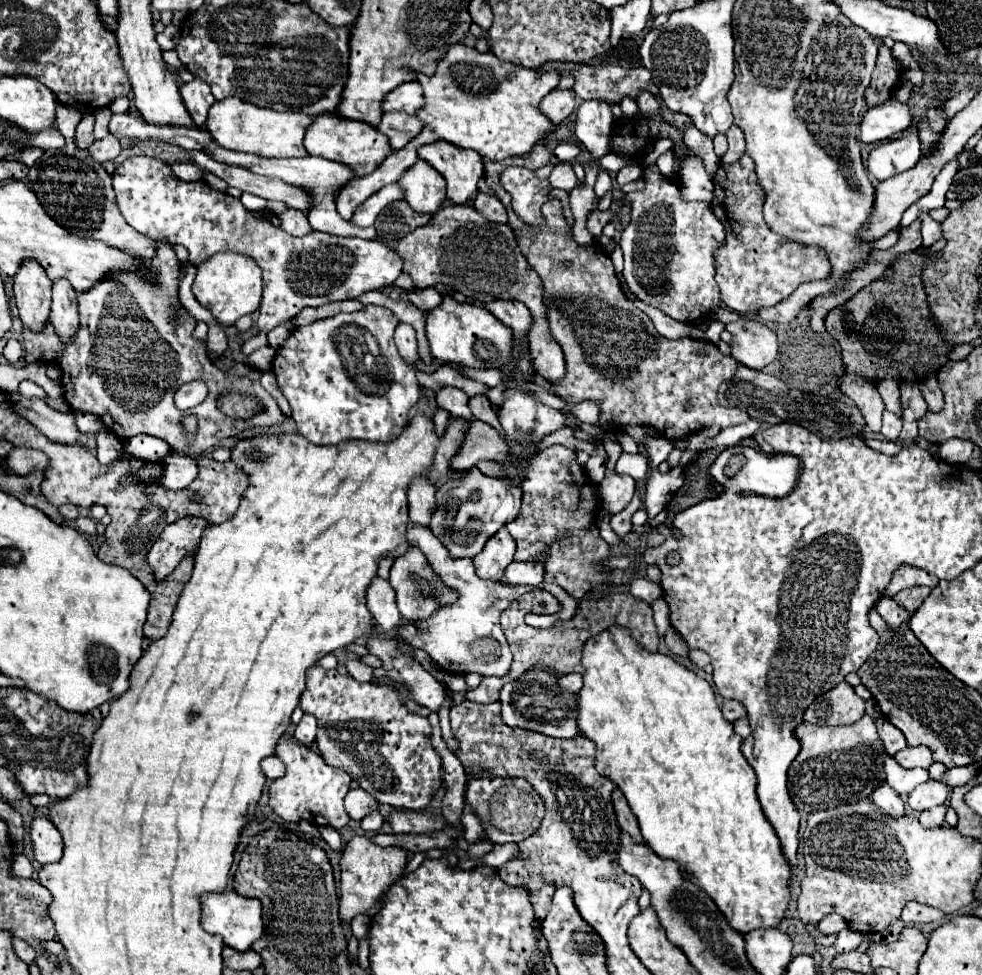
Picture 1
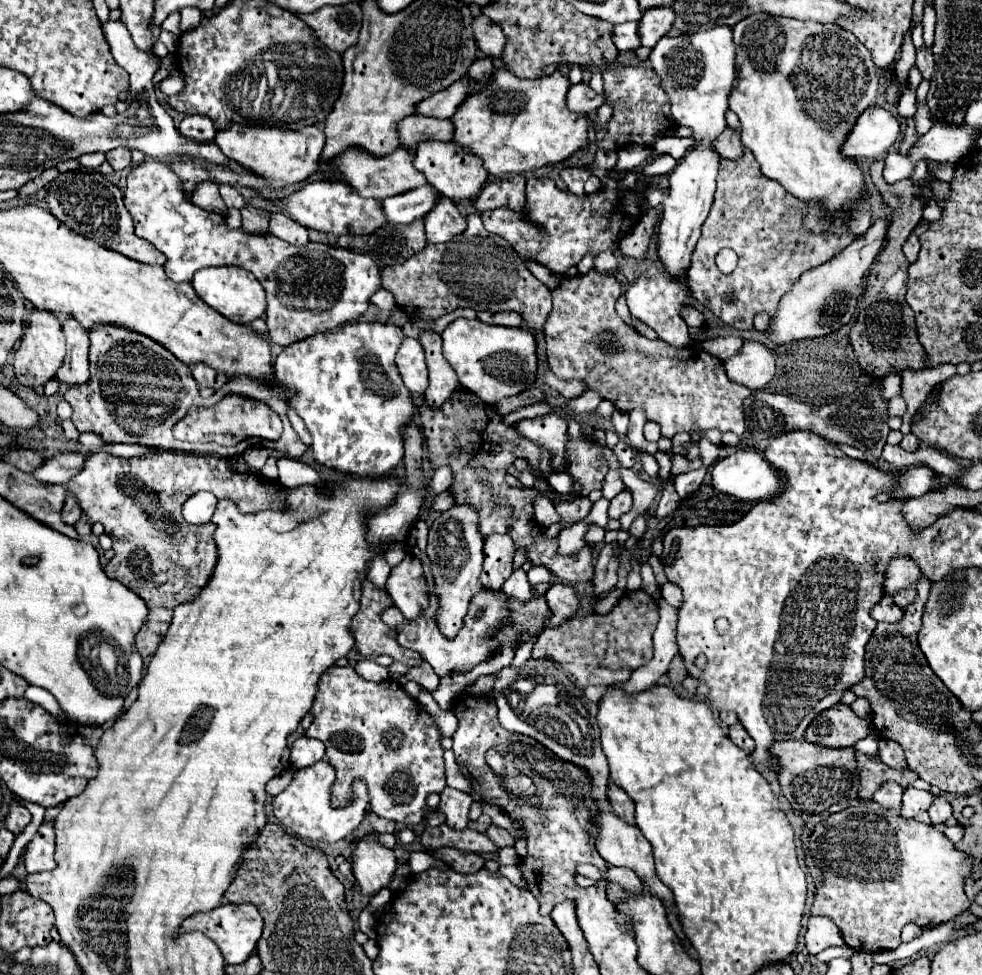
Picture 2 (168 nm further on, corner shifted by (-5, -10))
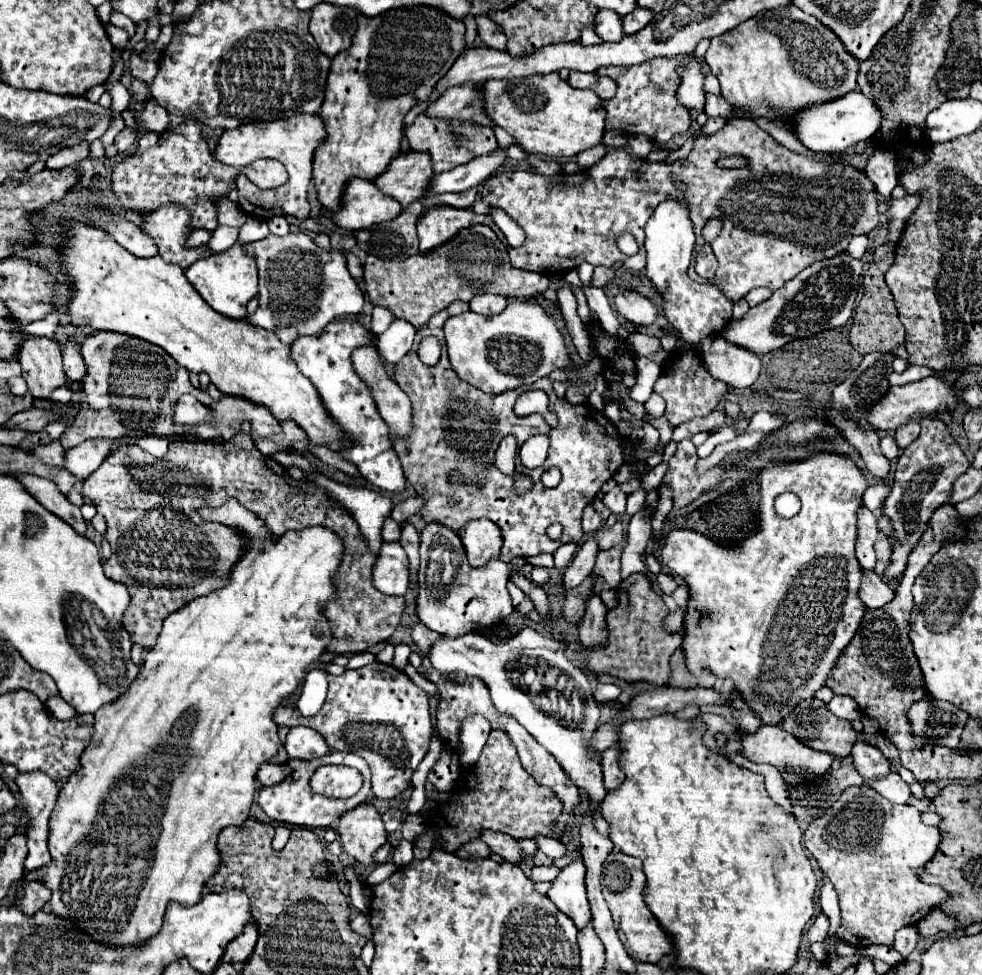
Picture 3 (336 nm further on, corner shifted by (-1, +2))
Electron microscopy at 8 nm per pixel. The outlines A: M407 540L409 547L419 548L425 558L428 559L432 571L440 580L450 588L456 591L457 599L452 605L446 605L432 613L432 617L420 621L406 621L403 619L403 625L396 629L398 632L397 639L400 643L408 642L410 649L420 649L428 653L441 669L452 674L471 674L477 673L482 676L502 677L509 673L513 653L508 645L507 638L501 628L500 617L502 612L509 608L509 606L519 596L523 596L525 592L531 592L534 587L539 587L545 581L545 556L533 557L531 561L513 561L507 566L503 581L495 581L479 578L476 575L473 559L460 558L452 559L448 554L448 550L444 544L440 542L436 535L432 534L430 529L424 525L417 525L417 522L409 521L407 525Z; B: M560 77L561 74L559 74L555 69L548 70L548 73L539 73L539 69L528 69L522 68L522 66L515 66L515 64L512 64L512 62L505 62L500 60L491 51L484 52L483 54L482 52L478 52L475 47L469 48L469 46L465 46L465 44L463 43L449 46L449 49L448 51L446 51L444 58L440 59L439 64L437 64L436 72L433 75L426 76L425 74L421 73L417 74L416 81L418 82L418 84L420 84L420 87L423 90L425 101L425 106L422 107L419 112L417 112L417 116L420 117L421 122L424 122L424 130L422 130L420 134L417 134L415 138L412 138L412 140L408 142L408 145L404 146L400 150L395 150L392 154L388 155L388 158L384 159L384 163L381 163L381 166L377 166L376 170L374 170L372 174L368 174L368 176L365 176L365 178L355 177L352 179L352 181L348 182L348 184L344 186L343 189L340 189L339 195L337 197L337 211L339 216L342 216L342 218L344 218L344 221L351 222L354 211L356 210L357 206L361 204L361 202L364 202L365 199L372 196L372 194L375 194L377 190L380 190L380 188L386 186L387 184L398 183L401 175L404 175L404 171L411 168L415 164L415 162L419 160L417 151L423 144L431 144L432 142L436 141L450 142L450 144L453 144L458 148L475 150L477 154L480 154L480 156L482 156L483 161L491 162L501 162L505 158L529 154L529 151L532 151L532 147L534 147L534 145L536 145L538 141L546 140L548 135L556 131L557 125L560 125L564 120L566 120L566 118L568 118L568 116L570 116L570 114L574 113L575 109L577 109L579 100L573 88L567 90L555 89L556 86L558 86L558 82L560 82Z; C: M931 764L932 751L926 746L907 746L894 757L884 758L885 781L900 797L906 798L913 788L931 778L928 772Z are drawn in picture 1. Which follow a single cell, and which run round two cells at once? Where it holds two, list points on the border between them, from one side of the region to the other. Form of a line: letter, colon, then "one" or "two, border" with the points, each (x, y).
A: two, border (503, 581), (519, 583), (534, 586)
B: two, border (555, 89), (550, 91), (539, 102), (539, 109), (556, 125)
C: two, border (894, 757), (902, 767), (910, 769), (919, 766), (927, 769)

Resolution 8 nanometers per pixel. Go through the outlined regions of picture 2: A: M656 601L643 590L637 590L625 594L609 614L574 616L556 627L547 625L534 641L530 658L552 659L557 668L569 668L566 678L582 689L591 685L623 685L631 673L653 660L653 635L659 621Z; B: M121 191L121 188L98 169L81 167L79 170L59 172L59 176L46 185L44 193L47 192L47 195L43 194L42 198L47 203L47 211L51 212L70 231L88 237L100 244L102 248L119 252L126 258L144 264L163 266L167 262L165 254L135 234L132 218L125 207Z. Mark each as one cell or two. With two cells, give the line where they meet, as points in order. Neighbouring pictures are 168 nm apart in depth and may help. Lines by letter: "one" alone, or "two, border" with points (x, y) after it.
A: one
B: one

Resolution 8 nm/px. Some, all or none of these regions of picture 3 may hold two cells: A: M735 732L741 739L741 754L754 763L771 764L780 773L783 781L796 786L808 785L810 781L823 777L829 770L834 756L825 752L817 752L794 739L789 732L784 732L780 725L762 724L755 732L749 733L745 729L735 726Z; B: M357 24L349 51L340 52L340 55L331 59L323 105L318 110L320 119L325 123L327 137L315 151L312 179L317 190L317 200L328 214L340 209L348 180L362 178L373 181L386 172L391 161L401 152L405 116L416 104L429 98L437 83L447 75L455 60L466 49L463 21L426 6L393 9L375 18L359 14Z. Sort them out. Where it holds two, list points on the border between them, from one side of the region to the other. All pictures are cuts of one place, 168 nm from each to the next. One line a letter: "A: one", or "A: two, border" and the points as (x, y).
A: one
B: one

